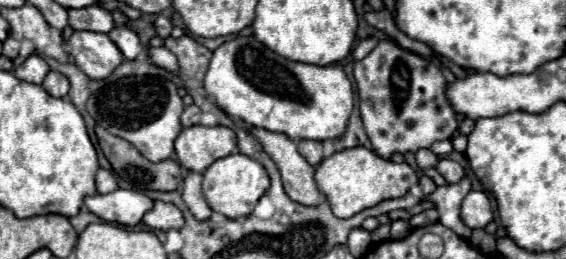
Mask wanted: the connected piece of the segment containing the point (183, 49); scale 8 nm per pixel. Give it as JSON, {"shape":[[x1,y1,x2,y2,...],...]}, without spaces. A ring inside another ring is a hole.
{"shape":[[182,36,182,38,166,38,164,46,176,54,178,64,180,64,180,74,186,76,194,76,196,80,204,80,208,62,212,52,206,50,204,46,200,46,196,40,192,40,190,36]]}

